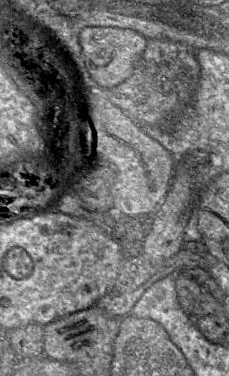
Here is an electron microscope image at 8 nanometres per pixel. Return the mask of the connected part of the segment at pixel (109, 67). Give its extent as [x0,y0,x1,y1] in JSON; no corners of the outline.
[78,26,148,88]

